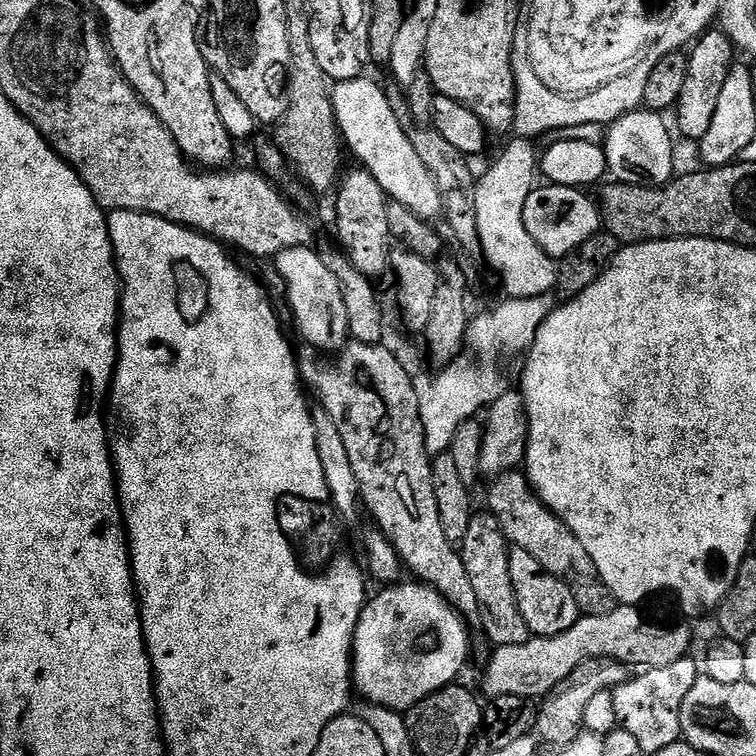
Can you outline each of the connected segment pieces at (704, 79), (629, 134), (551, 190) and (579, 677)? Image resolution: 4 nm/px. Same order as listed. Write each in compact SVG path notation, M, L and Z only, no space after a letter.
M709 30L691 45L692 52L687 53L688 65L684 70L684 80L681 82L679 99L674 105L676 124L686 139L699 142L710 128L710 118L716 108L717 96L725 77L733 67L732 52L734 45L727 31Z
M633 110L627 112L620 120L616 120L610 125L603 137L602 147L604 149L604 158L608 163L608 172L613 181L637 186L659 186L673 179L672 140L668 137L668 128L664 125L664 119L665 117L658 112Z
M557 184L536 186L525 200L520 221L524 225L523 235L541 252L551 258L563 258L580 248L586 241L593 239L599 231L600 220L596 204L579 188L567 188Z
M587 659L576 666L554 690L541 697L534 714L534 732L537 739L550 745L550 748L571 747L582 733L585 708L595 695L613 691L630 678L629 667L612 659Z

